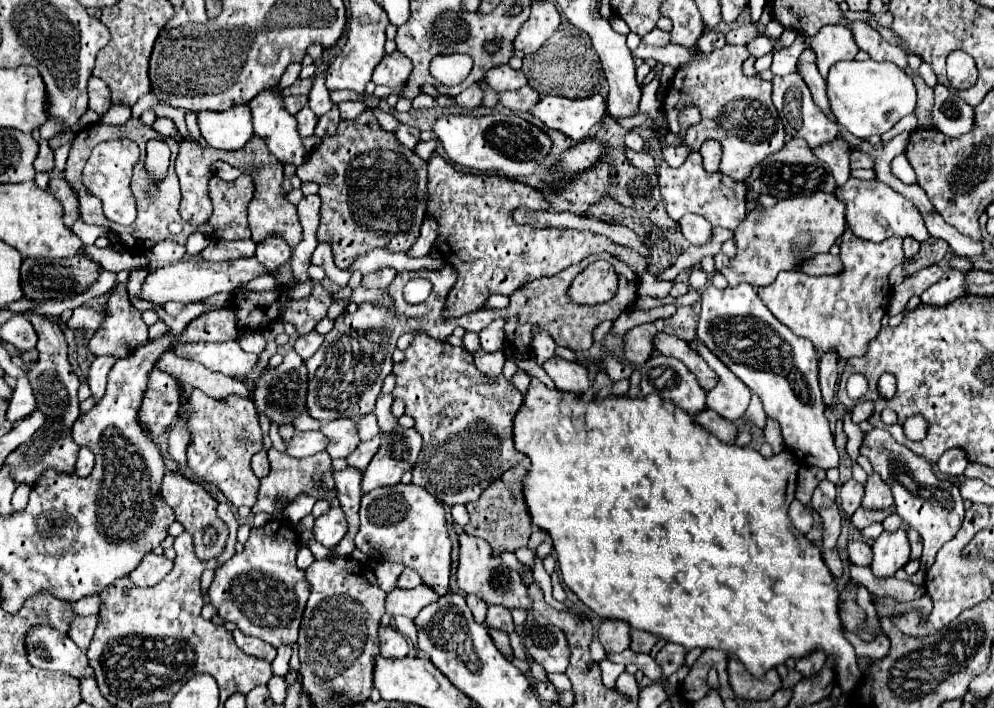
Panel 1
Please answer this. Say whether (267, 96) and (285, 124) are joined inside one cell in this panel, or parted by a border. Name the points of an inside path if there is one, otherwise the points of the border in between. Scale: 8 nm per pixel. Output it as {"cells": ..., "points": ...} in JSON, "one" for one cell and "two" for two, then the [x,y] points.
{"cells":"one","points":[[281,118]]}

